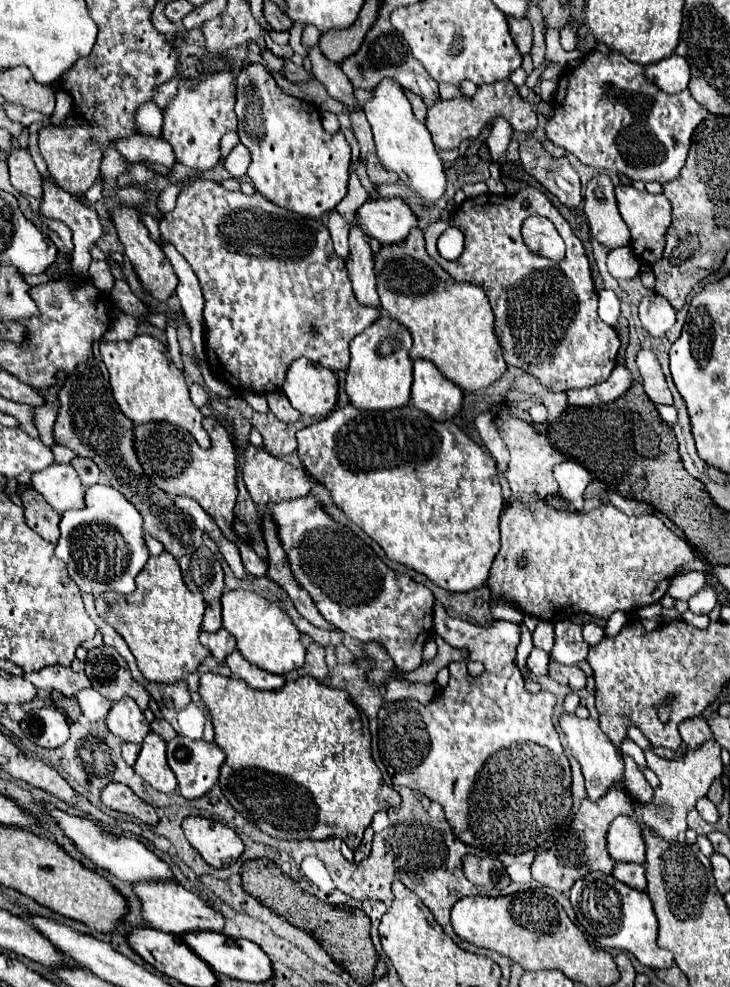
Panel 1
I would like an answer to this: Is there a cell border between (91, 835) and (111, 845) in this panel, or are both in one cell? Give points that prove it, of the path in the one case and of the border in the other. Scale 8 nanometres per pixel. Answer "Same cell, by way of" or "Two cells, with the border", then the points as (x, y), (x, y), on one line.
Same cell, by way of (102, 840)

